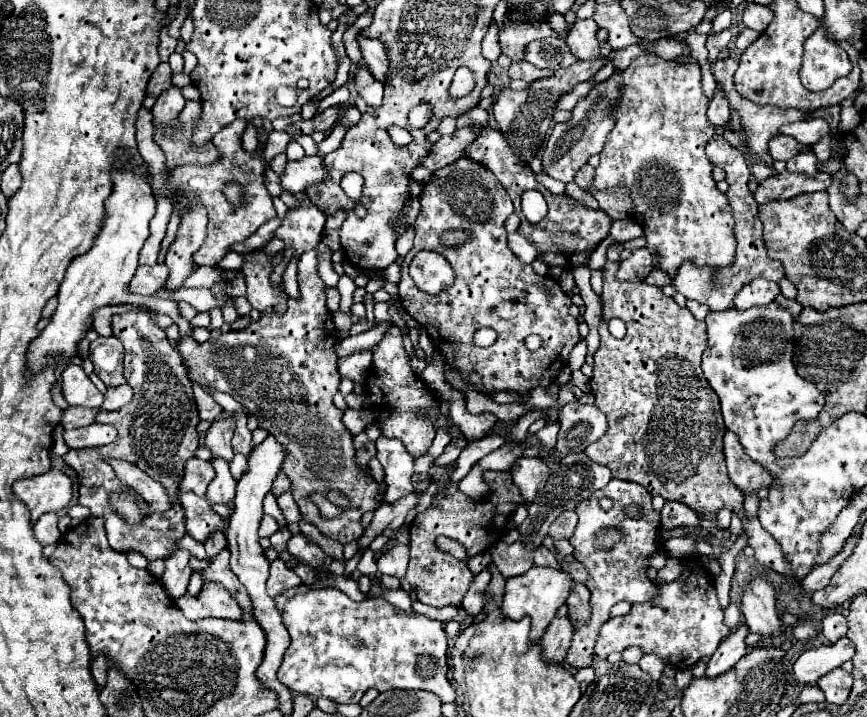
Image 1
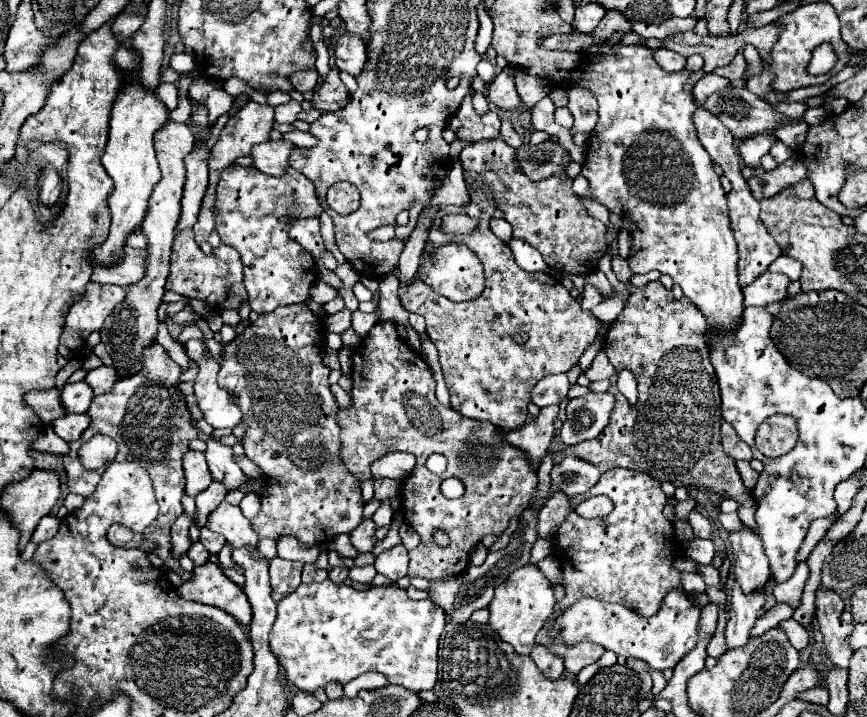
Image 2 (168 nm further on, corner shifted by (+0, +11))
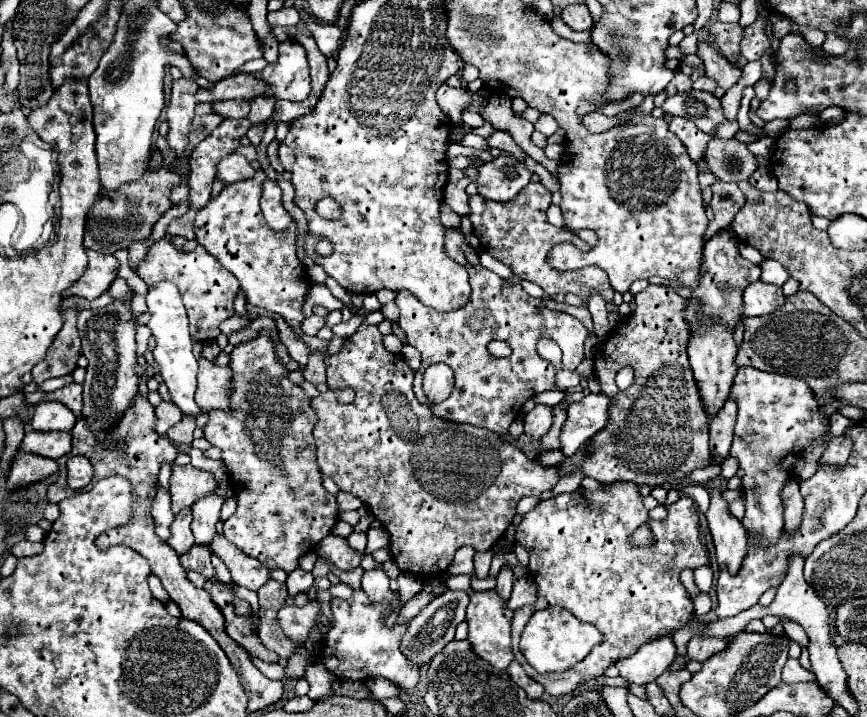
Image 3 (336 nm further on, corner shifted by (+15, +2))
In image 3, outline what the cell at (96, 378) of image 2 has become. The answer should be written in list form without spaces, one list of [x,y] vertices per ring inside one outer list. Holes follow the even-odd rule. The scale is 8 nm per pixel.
[[[70,383],[58,391],[46,393],[42,401],[60,401],[62,405],[66,405],[76,417],[80,417],[80,409],[82,409],[82,385],[78,383]]]

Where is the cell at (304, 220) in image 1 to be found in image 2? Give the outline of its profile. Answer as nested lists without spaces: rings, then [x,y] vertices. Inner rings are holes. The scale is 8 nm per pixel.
[[[227,166],[221,174],[219,186],[217,186],[217,234],[221,236],[223,244],[235,248],[241,254],[243,266],[245,266],[245,288],[249,294],[251,310],[263,314],[273,312],[277,306],[289,306],[297,302],[305,302],[309,298],[309,288],[317,280],[317,268],[307,250],[299,246],[299,242],[291,240],[287,228],[291,228],[289,222],[283,222],[281,218],[289,216],[321,216],[323,208],[315,192],[315,184],[307,180],[301,172],[295,168],[287,168],[287,174],[281,178],[263,176],[257,168],[245,168],[245,166]]]

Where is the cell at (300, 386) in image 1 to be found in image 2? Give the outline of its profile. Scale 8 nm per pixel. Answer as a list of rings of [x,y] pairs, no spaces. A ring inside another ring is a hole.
[[[291,304],[275,312],[261,314],[255,324],[249,324],[243,334],[231,342],[221,342],[223,356],[219,358],[219,384],[231,390],[239,402],[247,424],[243,440],[245,454],[265,472],[267,492],[261,496],[261,512],[251,520],[259,538],[277,540],[283,534],[297,536],[303,544],[325,544],[339,534],[349,534],[363,520],[363,498],[359,478],[353,476],[339,456],[339,424],[335,420],[339,404],[331,392],[331,368],[323,364],[321,342],[323,320],[313,314],[307,304]]]

